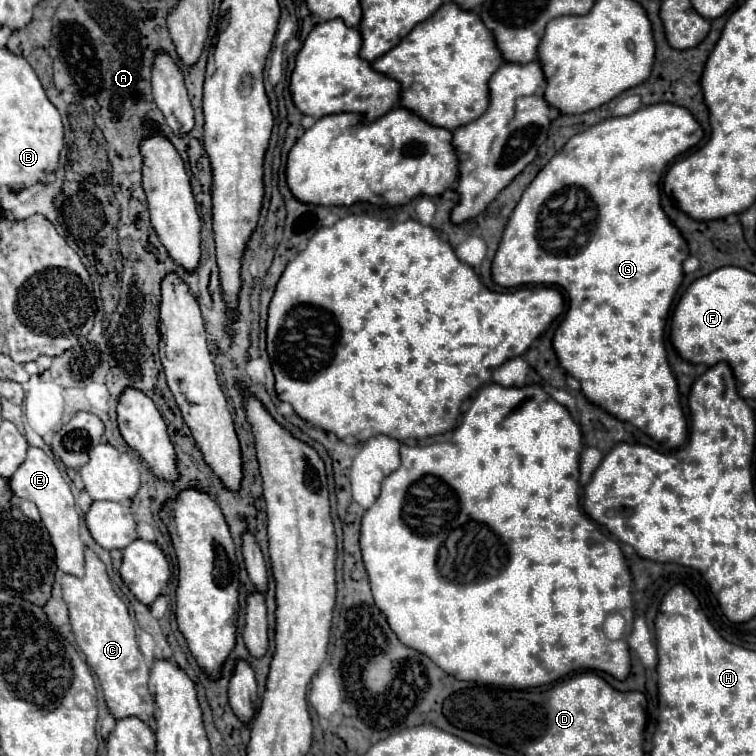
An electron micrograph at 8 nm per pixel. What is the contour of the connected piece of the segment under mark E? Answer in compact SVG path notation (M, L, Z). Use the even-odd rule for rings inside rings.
M31 446L27 450L25 462L13 474L9 484L11 484L11 490L19 498L25 498L39 508L41 522L45 524L45 528L51 536L53 548L55 548L57 568L65 574L71 574L71 576L83 576L85 556L83 556L83 542L79 538L79 514L75 510L75 500L73 500L73 494L69 490L69 484L63 480L57 462L51 456L47 456L43 450Z

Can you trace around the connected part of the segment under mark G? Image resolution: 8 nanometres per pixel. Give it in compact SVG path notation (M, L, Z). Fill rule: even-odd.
M675 104L643 106L629 116L603 120L573 136L523 192L491 266L493 282L503 288L555 284L567 292L569 312L553 336L561 368L581 382L581 392L589 402L637 426L669 451L685 442L687 426L677 402L677 382L667 364L663 334L673 296L683 280L681 264L689 256L689 248L661 210L659 182L667 164L701 138L703 130L691 112Z

